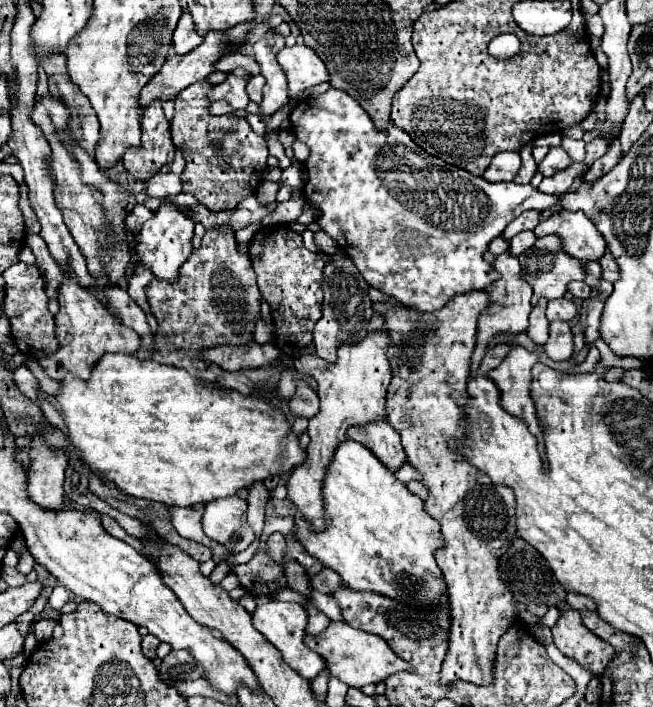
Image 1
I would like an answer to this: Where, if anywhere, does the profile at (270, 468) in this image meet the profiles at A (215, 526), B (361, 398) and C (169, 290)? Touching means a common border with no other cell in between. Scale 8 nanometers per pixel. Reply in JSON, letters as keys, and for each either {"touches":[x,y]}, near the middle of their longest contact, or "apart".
{"A":{"touches":[220,497]},"B":{"touches":[303,462]},"C":{"touches":[183,369]}}

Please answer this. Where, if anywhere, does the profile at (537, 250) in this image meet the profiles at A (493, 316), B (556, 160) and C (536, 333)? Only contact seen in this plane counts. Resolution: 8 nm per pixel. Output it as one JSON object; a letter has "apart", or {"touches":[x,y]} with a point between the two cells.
{"A":{"touches":[525,281]},"B":"apart","C":{"touches":[541,298]}}

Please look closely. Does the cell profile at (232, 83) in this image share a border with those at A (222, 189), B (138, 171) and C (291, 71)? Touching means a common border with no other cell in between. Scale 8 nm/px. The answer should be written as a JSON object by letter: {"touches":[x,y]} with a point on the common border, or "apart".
{"A":{"touches":[209,105]},"B":"apart","C":"apart"}

